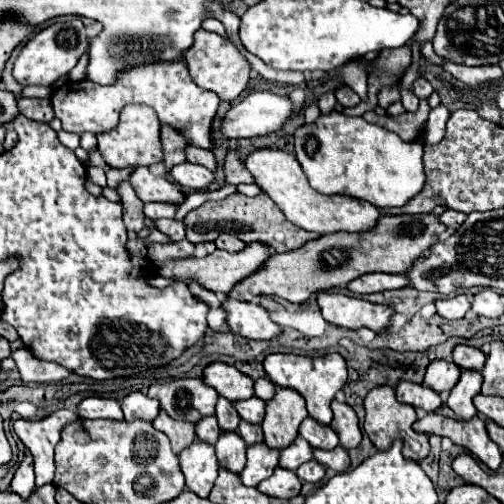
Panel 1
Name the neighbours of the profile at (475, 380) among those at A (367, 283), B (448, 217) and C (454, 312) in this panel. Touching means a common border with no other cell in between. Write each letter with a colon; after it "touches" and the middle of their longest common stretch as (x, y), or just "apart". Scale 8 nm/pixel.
A: apart
B: apart
C: apart

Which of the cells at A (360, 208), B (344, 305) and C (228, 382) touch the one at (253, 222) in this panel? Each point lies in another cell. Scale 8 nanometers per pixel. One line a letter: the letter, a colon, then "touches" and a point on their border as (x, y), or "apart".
A: touches (285, 215)
B: apart
C: apart

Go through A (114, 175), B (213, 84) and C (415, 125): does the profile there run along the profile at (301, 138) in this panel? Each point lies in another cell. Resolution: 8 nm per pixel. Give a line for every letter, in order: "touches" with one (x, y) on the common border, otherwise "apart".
A: apart
B: apart
C: touches (390, 130)

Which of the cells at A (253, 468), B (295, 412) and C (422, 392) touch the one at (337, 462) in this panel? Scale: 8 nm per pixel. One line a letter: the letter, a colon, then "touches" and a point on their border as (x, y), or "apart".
A: apart
B: apart
C: apart

